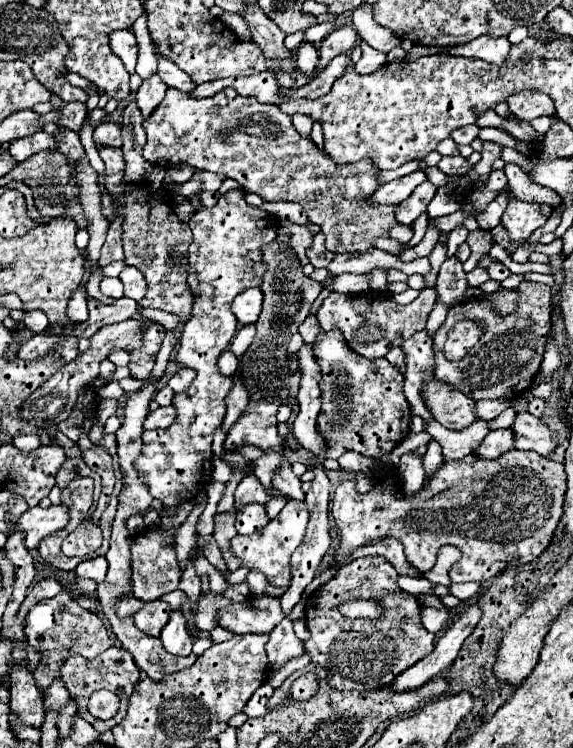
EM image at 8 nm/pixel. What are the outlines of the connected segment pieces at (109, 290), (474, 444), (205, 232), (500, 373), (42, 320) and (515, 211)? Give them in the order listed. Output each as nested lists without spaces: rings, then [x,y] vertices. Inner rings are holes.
[[[104,278],[102,284],[100,284],[100,290],[102,290],[106,296],[112,296],[112,298],[122,298],[122,296],[124,296],[120,278]]]
[[[476,420],[476,424],[464,428],[464,430],[446,430],[438,422],[426,424],[428,434],[442,446],[442,458],[444,462],[456,462],[460,456],[472,454],[472,450],[478,448],[480,440],[488,434],[488,422]]]
[[[230,190],[220,196],[214,208],[202,208],[190,218],[194,240],[188,248],[188,274],[198,276],[200,292],[192,304],[192,320],[184,326],[184,336],[176,352],[178,368],[196,370],[196,378],[186,390],[188,396],[174,396],[176,420],[166,430],[142,434],[142,452],[134,460],[142,482],[150,494],[174,512],[178,504],[194,500],[202,492],[212,474],[212,434],[222,424],[226,404],[224,398],[232,386],[230,376],[222,376],[216,368],[218,356],[228,348],[236,334],[236,316],[230,310],[234,298],[254,286],[260,286],[264,262],[260,262],[260,246],[270,244],[278,232],[278,218],[246,204],[242,190]]]
[[[522,282],[518,288],[518,306],[512,314],[498,314],[494,312],[488,298],[478,302],[466,302],[456,304],[448,310],[448,318],[440,332],[434,336],[434,376],[438,380],[444,380],[460,392],[464,392],[472,400],[484,400],[484,398],[516,398],[522,396],[530,386],[534,376],[540,370],[544,344],[548,340],[548,332],[552,328],[550,314],[552,314],[552,290],[548,284],[536,284],[536,282]],[[460,320],[478,320],[486,326],[484,336],[480,342],[468,352],[468,356],[460,362],[450,362],[444,358],[442,346],[444,336],[452,330],[452,326]]]
[[[34,310],[34,312],[26,312],[22,322],[24,322],[24,324],[26,324],[26,328],[28,328],[28,330],[32,330],[34,334],[44,332],[44,328],[48,326],[48,318],[44,316],[44,312],[38,312],[38,310]]]
[[[508,190],[508,196],[510,196],[510,202],[508,202],[506,212],[502,214],[502,226],[508,230],[508,236],[512,240],[524,240],[536,228],[546,224],[548,216],[542,214],[540,204],[520,202],[510,190]]]

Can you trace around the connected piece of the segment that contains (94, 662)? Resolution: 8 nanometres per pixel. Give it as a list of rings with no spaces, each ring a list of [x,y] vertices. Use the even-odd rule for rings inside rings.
[[[114,646],[108,648],[106,652],[102,652],[100,656],[92,658],[92,660],[86,660],[86,658],[82,658],[82,656],[76,656],[76,658],[72,658],[72,660],[66,660],[66,664],[62,666],[62,672],[60,672],[60,674],[62,674],[62,680],[64,680],[64,684],[66,684],[68,692],[70,692],[70,696],[78,700],[80,714],[84,714],[84,718],[86,718],[98,732],[112,730],[116,724],[120,724],[120,720],[126,716],[126,710],[128,710],[128,698],[130,698],[130,694],[134,692],[136,682],[140,680],[140,670],[136,668],[132,656],[130,656],[128,652],[124,652],[122,648],[114,648]],[[100,688],[106,688],[106,690],[118,694],[118,696],[120,696],[120,702],[122,702],[120,712],[118,712],[112,720],[106,720],[106,722],[92,718],[92,716],[88,714],[88,708],[86,708],[90,694],[92,694],[94,690],[100,690]]]

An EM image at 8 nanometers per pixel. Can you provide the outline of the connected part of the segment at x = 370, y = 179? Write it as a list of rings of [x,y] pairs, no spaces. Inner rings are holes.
[[[168,88],[164,104],[156,108],[156,112],[144,122],[146,130],[146,146],[144,146],[144,158],[150,164],[164,164],[170,168],[172,164],[188,164],[198,170],[210,170],[216,174],[224,174],[228,178],[238,180],[238,184],[244,188],[244,192],[258,194],[262,200],[276,202],[286,200],[292,202],[292,190],[296,190],[296,204],[300,204],[308,216],[310,224],[316,224],[326,234],[326,250],[330,252],[366,252],[372,250],[372,242],[380,236],[386,236],[392,226],[396,226],[396,206],[368,206],[364,200],[378,188],[378,168],[372,168],[368,160],[362,160],[360,164],[334,164],[330,156],[320,150],[310,138],[302,138],[294,126],[292,118],[286,116],[280,108],[274,104],[262,104],[256,98],[250,96],[236,96],[234,100],[228,100],[224,92],[196,100],[180,90]],[[220,128],[232,128],[232,140],[228,144],[220,144],[216,140],[216,130]]]

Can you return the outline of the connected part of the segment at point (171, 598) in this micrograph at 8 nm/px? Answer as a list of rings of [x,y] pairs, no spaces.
[[[179,589],[175,590],[174,592],[165,594],[164,596],[162,596],[161,599],[168,602],[171,611],[181,610],[186,618],[186,621],[188,620],[191,606],[188,597],[185,595],[183,591]]]

